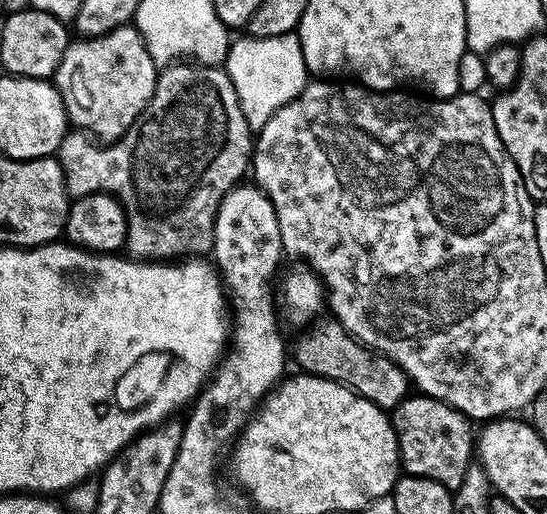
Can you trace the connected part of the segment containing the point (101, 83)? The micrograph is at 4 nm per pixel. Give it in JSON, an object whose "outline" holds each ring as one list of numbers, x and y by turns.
{"outline":[[131,24,118,26,97,37,69,40,54,84,62,95,64,110,75,128,104,143,117,141,150,103,158,66,150,59,142,35]]}

